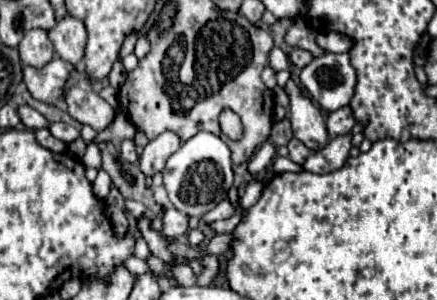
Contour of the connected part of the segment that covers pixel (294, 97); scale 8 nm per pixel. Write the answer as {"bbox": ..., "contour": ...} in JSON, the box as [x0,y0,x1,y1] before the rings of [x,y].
{"bbox":[284,78,328,150],"contour":[[[292,78],[286,82],[284,90],[290,100],[290,124],[294,138],[304,142],[312,150],[322,150],[328,144],[328,134],[320,110]]]}

